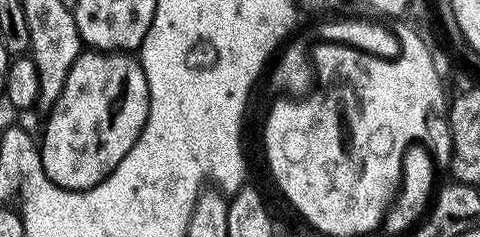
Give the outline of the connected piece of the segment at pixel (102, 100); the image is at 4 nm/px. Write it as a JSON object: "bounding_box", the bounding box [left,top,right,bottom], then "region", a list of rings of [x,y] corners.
{"bounding_box":[39,49,148,191],"region":[[[95,49],[81,50],[70,77],[62,89],[62,97],[47,112],[48,124],[44,127],[44,143],[39,144],[40,160],[46,177],[62,189],[85,191],[98,185],[130,153],[134,141],[142,133],[148,120],[148,86],[146,73],[141,69],[137,56],[132,53],[109,53]]]}

